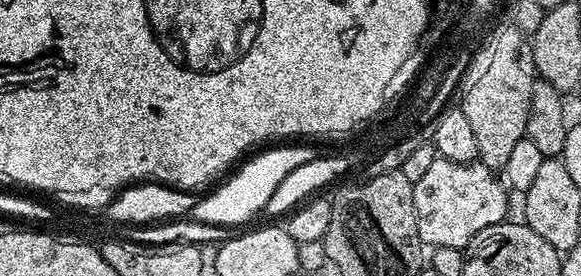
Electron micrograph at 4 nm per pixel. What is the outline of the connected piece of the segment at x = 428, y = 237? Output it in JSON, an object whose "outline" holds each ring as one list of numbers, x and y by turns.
{"outline":[[437,158,421,177,421,182,414,186,413,210,417,210,419,239,424,245,431,244,432,249,445,246,466,249,481,230,508,219,508,189,504,181,484,164,458,164]]}

